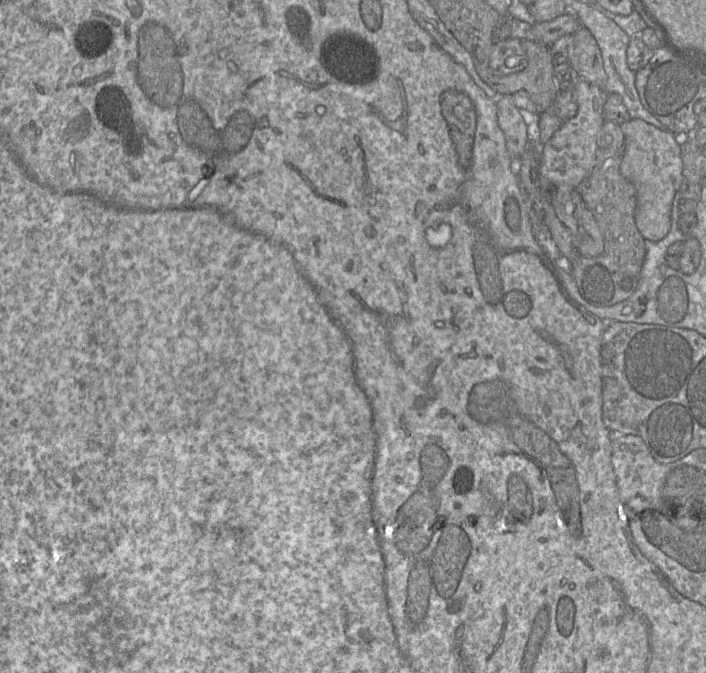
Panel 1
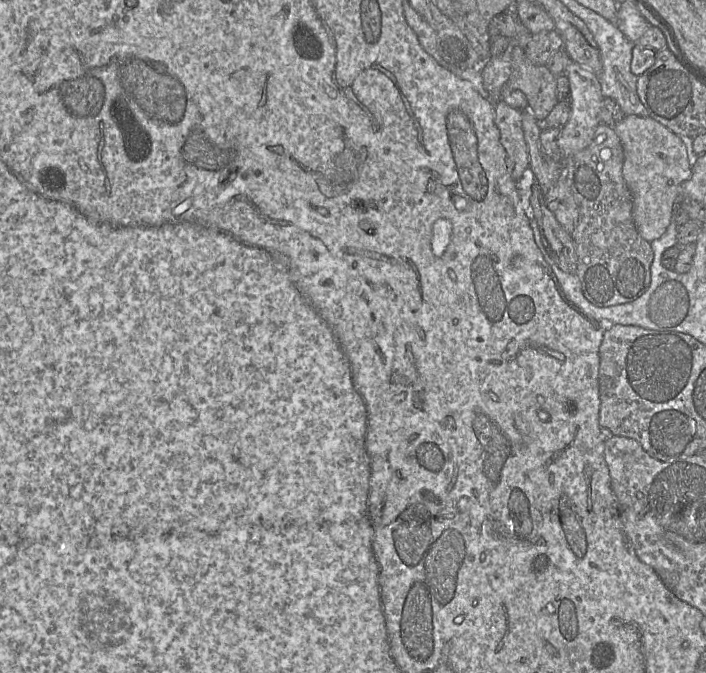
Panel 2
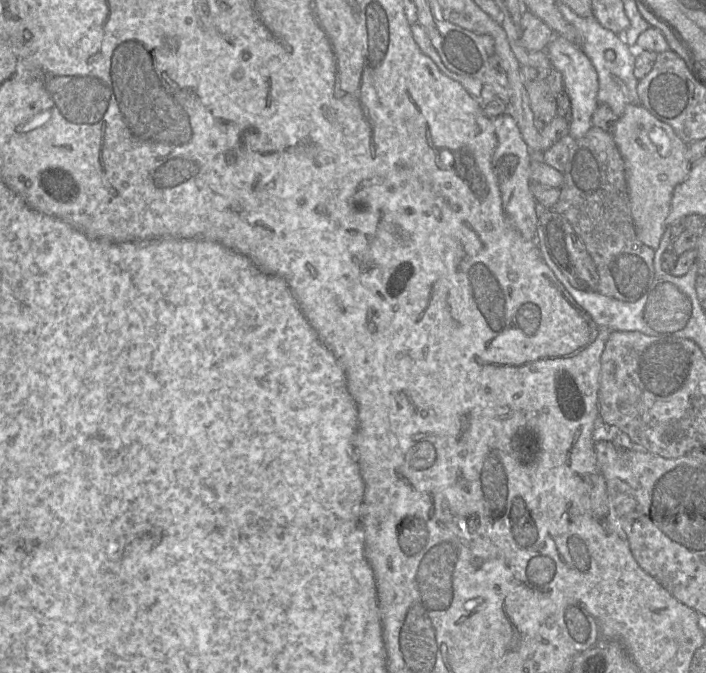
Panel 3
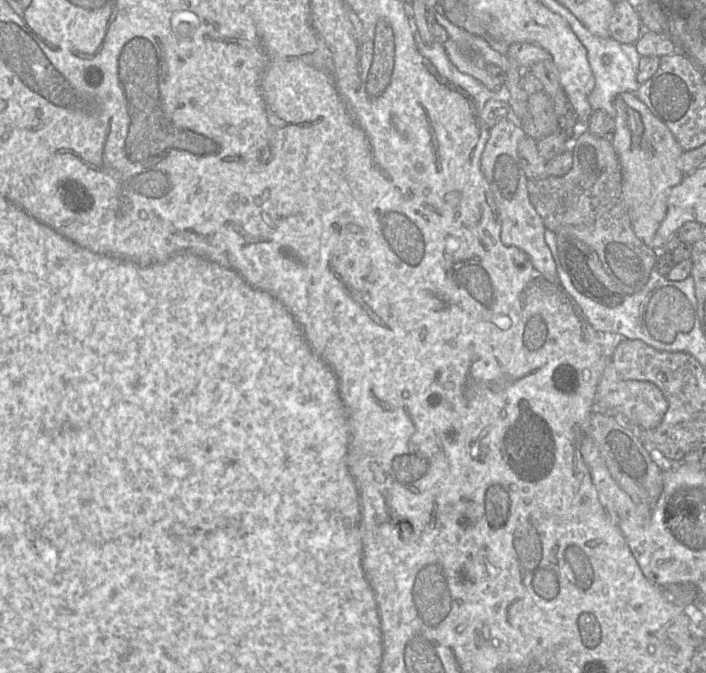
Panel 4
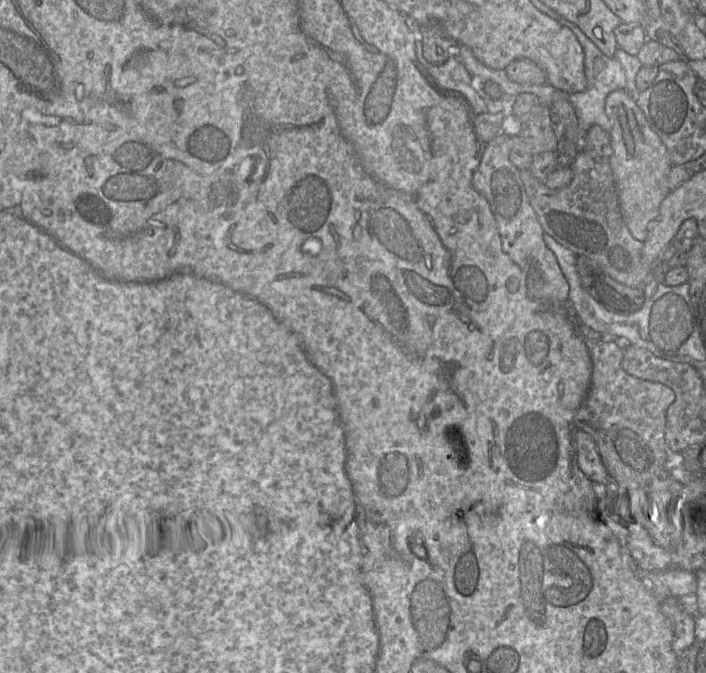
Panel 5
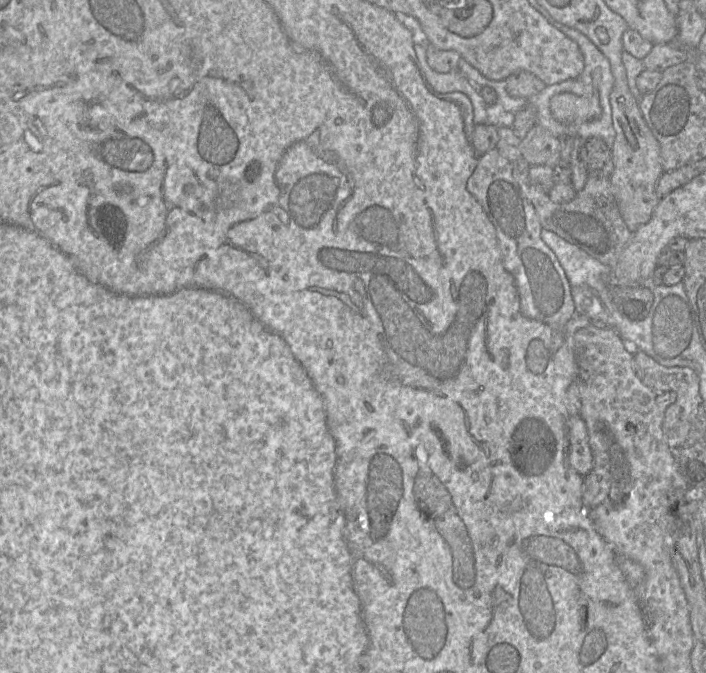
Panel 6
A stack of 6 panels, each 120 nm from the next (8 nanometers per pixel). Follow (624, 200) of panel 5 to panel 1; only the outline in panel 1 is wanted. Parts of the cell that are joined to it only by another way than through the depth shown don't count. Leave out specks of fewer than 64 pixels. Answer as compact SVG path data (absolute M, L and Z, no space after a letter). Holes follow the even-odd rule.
M630 119L620 126L625 137L620 172L636 190L636 226L644 239L659 241L669 233L672 201L683 180L680 144L671 131L658 129L642 119Z

